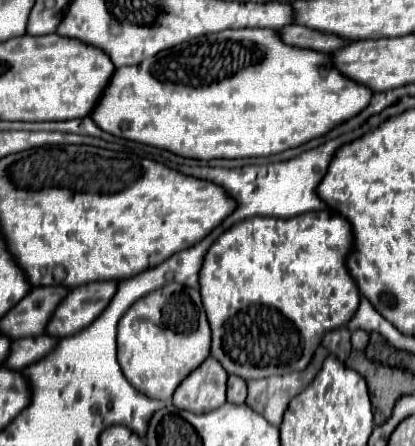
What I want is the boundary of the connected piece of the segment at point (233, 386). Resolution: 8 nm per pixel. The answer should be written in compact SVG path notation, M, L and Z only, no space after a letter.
M229 376L227 382L227 402L243 404L247 398L247 382L239 380L239 376Z

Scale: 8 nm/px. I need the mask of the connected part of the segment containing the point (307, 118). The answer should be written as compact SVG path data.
M243 28L243 30L223 30L223 32L215 32L215 34L207 34L207 36L199 36L193 38L189 42L177 44L175 48L163 50L159 54L155 54L153 58L145 58L141 64L137 66L127 66L127 68L115 68L109 84L105 86L99 104L95 104L93 112L91 112L91 120L105 132L125 138L125 140L133 140L133 142L141 142L147 146L155 146L155 148L163 148L169 150L177 156L183 158L197 158L197 160L213 160L213 158L253 158L253 156L271 156L277 152L283 152L287 148L295 148L301 146L303 142L309 142L317 136L323 136L325 132L329 132L333 126L353 118L355 114L359 114L367 104L371 102L371 90L341 76L329 60L329 54L325 52L307 52L303 48L287 48L287 44L279 44L279 40L275 40L275 36L271 36L271 28Z

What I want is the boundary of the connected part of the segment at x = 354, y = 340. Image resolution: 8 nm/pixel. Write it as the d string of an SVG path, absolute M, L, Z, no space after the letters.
M355 330L355 332L351 332L351 344L353 344L355 350L365 350L367 342L369 342L369 334L367 334L365 330Z

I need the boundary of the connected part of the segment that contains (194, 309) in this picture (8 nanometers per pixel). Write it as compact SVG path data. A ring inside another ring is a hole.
M171 282L137 300L117 326L117 360L125 378L145 396L169 400L179 382L193 372L211 348L211 328L197 290Z

